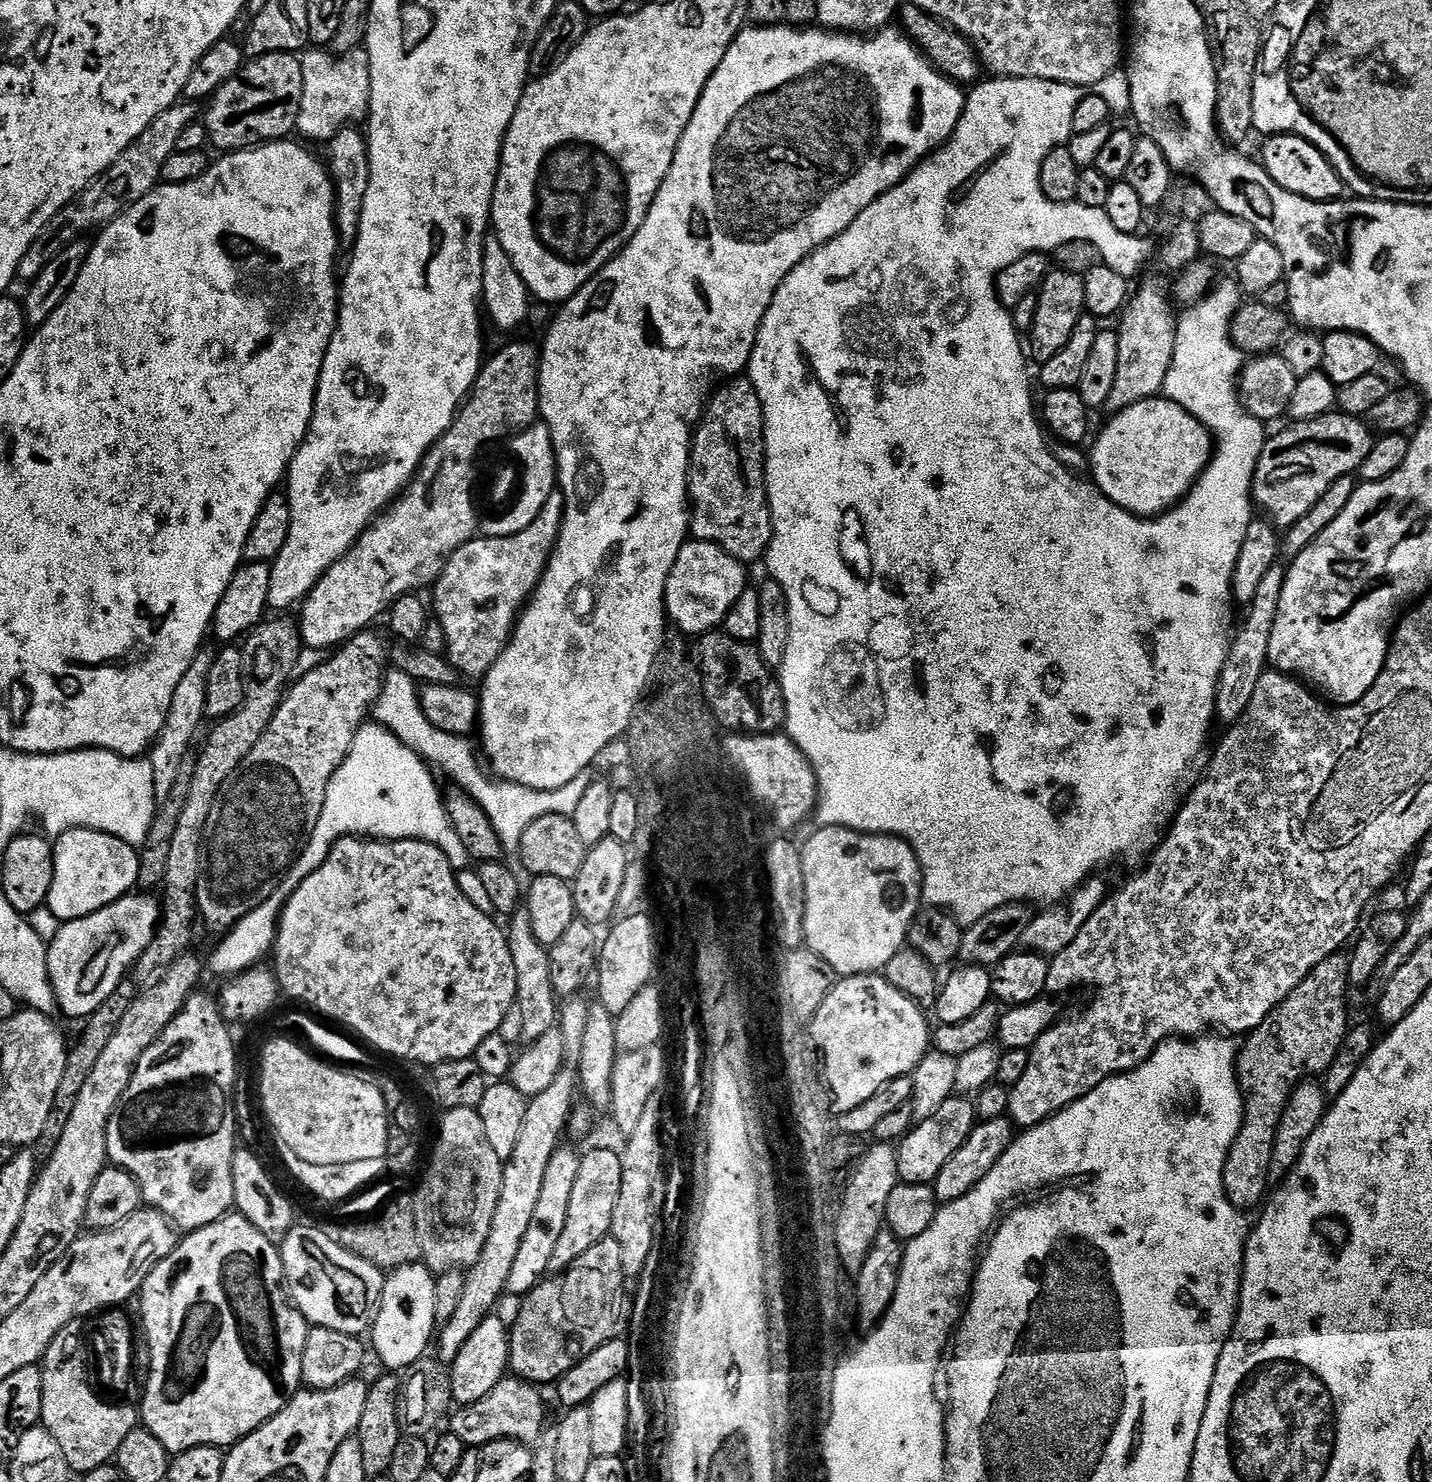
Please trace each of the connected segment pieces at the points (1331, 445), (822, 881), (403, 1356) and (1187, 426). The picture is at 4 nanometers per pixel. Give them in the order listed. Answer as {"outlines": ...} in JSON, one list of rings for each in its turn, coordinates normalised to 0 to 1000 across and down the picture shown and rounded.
{"outlines":[[[[935,277],[900,287],[892,294],[883,296],[874,323],[876,342],[879,345],[881,343],[881,346],[894,358],[902,356],[934,323],[949,319],[959,299],[959,292],[950,281],[941,281]]],[[[571,558],[571,561],[560,570],[559,578],[560,579],[560,590],[562,595],[562,614],[561,614],[561,637],[568,644],[571,644],[584,656],[584,659],[605,659],[614,657],[632,639],[634,628],[640,616],[644,613],[644,603],[645,601],[645,589],[634,569],[627,564],[610,564],[608,561],[598,561],[595,559]]],[[[284,853],[270,859],[263,890],[260,891],[258,910],[271,924],[284,924],[289,919],[297,917],[299,906],[302,906],[305,898],[303,887],[303,868],[304,861],[298,853]]],[[[805,269],[804,270],[798,270],[797,271],[792,271],[792,274],[786,274],[783,278],[774,280],[773,282],[774,283],[774,287],[766,293],[765,298],[764,298],[765,294],[762,298],[762,300],[763,300],[763,304],[761,303],[761,321],[770,334],[772,336],[775,336],[775,339],[778,339],[784,344],[786,344],[793,348],[800,350],[809,348],[810,346],[814,345],[821,340],[823,340],[824,338],[827,337],[827,334],[835,327],[835,323],[839,321],[841,318],[841,315],[842,315],[844,310],[846,310],[848,304],[848,295],[846,292],[844,291],[844,288],[842,288],[841,286],[837,285],[837,282],[834,282],[828,275],[823,274],[819,270],[815,269]]]]}

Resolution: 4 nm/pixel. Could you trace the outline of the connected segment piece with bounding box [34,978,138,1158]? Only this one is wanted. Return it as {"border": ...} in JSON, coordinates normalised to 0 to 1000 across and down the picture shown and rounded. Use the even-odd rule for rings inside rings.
{"border":[[[88,660],[82,665],[82,668],[80,671],[77,671],[77,673],[74,673],[74,676],[71,676],[71,679],[68,679],[68,682],[66,682],[58,689],[59,694],[57,695],[53,705],[51,704],[47,708],[46,722],[43,725],[43,730],[41,730],[41,738],[38,738],[38,746],[35,749],[32,762],[29,762],[29,765],[24,771],[24,777],[26,781],[33,781],[35,779],[38,779],[38,773],[41,773],[41,768],[43,765],[46,754],[49,754],[49,749],[52,749],[52,744],[54,744],[54,738],[57,736],[60,727],[63,725],[63,722],[66,722],[69,712],[74,709],[77,700],[80,700],[80,695],[82,695],[82,692],[85,690],[88,682],[91,682],[93,675],[96,671],[96,667],[94,665],[96,666],[91,661]]]}

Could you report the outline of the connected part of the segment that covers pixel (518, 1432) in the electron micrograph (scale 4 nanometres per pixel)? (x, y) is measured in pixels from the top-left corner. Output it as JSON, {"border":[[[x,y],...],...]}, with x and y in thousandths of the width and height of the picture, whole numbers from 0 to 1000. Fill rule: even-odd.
{"border":[[[353,930],[348,935],[345,935],[345,938],[342,938],[339,943],[330,947],[323,948],[321,951],[321,953],[319,952],[315,956],[315,958],[316,957],[316,964],[314,964],[315,968],[323,970],[325,976],[337,976],[346,972],[360,972],[363,974],[374,975],[378,971],[376,969],[380,966],[380,945],[377,943],[377,939],[378,937],[375,935],[369,934],[367,931]]]}

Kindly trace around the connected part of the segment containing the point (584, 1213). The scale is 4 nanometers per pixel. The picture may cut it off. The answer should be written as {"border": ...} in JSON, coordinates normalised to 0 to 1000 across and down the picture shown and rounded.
{"border":[[[416,775],[414,777],[408,777],[404,787],[404,795],[401,798],[401,803],[398,806],[398,819],[395,822],[395,827],[392,830],[392,835],[390,841],[387,843],[387,847],[384,848],[384,856],[386,859],[396,858],[409,843],[418,841],[427,831],[427,823],[429,822],[429,814],[432,814],[432,806],[434,803],[434,784],[432,777],[427,777],[425,775]]]}

